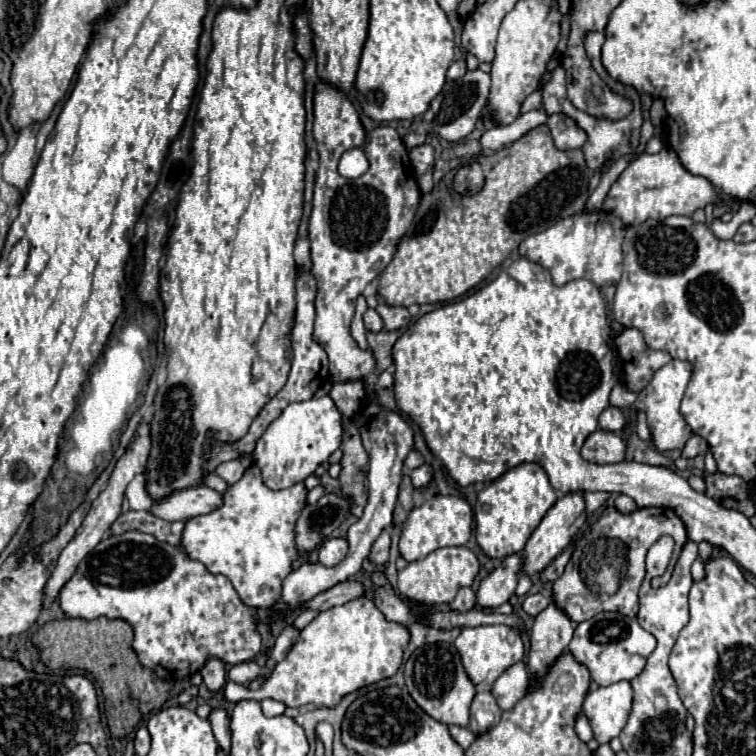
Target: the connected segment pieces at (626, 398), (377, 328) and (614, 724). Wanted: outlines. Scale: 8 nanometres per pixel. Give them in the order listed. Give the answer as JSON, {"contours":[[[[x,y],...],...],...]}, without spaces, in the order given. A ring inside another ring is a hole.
{"contours":[[[[620,383],[612,389],[612,395],[610,395],[610,403],[612,403],[614,407],[630,407],[630,405],[634,405],[636,399],[638,399],[638,393],[626,389],[626,387],[620,385]]],[[[368,309],[364,313],[364,325],[366,325],[366,331],[370,331],[370,333],[380,333],[382,327],[384,327],[380,315],[374,309]]],[[[618,681],[586,695],[582,713],[588,717],[598,743],[610,743],[624,729],[632,709],[632,693],[630,681]]]]}

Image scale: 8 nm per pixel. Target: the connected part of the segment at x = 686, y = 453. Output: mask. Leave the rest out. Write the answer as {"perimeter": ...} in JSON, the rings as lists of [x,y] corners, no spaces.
{"perimeter":[[[692,435],[686,443],[686,447],[682,449],[682,457],[686,457],[686,459],[694,459],[694,457],[706,455],[706,453],[708,453],[708,443],[698,435]]]}

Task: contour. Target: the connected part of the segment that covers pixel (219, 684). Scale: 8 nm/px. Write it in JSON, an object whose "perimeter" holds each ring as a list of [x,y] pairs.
{"perimeter":[[[210,659],[204,669],[200,671],[200,675],[204,677],[204,685],[208,687],[208,691],[212,693],[220,693],[222,687],[226,685],[226,667],[222,661],[218,659]]]}

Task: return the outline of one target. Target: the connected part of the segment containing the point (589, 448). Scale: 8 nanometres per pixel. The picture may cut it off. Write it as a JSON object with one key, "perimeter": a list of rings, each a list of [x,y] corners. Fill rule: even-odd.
{"perimeter":[[[594,431],[584,447],[582,447],[582,457],[590,463],[598,463],[598,465],[606,465],[606,463],[620,463],[624,461],[626,455],[626,445],[622,441],[622,437],[618,433],[610,433],[610,431]]]}

